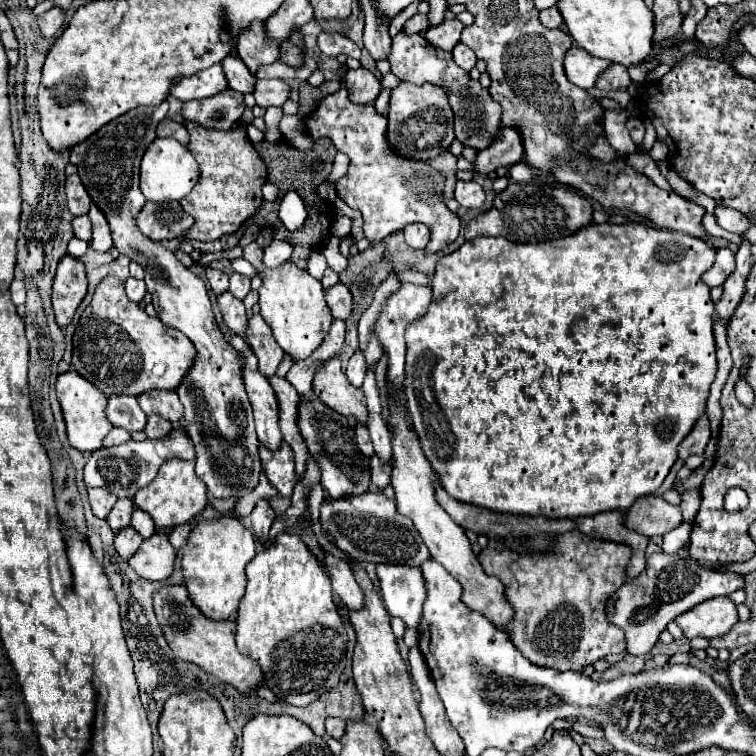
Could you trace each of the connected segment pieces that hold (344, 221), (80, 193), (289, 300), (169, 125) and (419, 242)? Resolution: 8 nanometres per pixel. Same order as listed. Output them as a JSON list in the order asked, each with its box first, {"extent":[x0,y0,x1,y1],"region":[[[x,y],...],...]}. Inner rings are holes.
[{"extent":[332,216,352,236],"region":[[[340,216],[332,224],[332,234],[334,236],[346,236],[346,234],[350,234],[350,230],[352,230],[352,220],[348,216]]]},{"extent":[66,174,92,216],"region":[[[78,174],[68,176],[68,180],[66,180],[66,196],[68,196],[68,210],[74,216],[82,216],[82,214],[88,212],[92,200],[90,200],[90,194],[86,192],[84,184],[80,182]]]},{"extent":[244,242,332,362],"region":[[[250,242],[244,246],[244,258],[256,266],[258,276],[262,278],[260,286],[260,314],[268,322],[268,326],[274,332],[276,342],[284,348],[286,354],[294,358],[294,362],[300,362],[308,358],[324,340],[324,336],[330,330],[332,314],[324,300],[324,288],[320,280],[312,278],[308,270],[298,268],[294,262],[284,262],[282,266],[268,268],[262,262],[262,248],[256,242]]]},{"extent":[156,118,188,144],"region":[[[164,118],[164,120],[158,124],[156,134],[158,134],[160,138],[176,138],[178,142],[188,144],[188,130],[186,130],[186,126],[180,124],[180,122],[168,120],[168,118]]]},{"extent":[404,224,430,248],"region":[[[410,224],[404,228],[404,238],[410,248],[424,248],[430,240],[430,230],[426,230],[422,224]]]}]

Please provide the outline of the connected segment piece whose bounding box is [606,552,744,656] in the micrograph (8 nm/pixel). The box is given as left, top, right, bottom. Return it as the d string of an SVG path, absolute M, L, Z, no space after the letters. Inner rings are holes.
M652 554L646 562L644 572L638 578L628 580L608 602L606 618L624 630L626 636L626 654L648 654L652 646L658 642L660 632L672 622L678 614L694 608L696 604L716 598L728 596L734 590L742 588L742 576L734 572L716 572L700 566L692 558L680 558L678 554Z

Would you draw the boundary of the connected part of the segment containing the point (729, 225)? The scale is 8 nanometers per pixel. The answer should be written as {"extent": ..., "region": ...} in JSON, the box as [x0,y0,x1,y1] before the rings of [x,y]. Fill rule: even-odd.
{"extent":[716,206,754,234],"region":[[[724,206],[716,208],[716,220],[724,230],[730,230],[734,234],[744,234],[748,228],[754,226],[754,220],[750,216],[744,216],[742,212]]]}

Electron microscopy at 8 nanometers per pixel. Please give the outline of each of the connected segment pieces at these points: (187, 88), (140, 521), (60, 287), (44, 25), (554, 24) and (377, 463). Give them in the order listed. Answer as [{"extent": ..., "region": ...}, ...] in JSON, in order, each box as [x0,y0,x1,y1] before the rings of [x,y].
[{"extent":[172,64,228,102],"region":[[[214,64],[192,76],[182,76],[172,88],[172,96],[176,96],[182,102],[202,100],[202,98],[222,92],[226,86],[228,82],[226,82],[226,76],[222,74],[222,66]]]},{"extent":[132,508,156,538],"region":[[[134,508],[134,512],[132,512],[132,526],[134,526],[144,538],[148,538],[150,534],[156,532],[154,520],[152,520],[144,510],[140,510],[140,508]]]},{"extent":[52,254,88,328],"region":[[[66,254],[66,258],[62,258],[62,262],[58,264],[58,272],[52,288],[52,306],[60,328],[72,322],[78,304],[86,296],[86,286],[88,280],[86,280],[84,264],[78,258]]]},{"extent":[36,8,64,38],"region":[[[52,8],[46,14],[38,16],[36,24],[44,38],[54,38],[54,34],[58,34],[64,26],[64,12],[60,8]]]},{"extent":[540,6,564,28],"region":[[[554,6],[554,8],[548,8],[548,10],[542,10],[542,12],[540,12],[540,20],[542,20],[542,24],[548,26],[548,28],[560,28],[560,26],[564,24],[562,14],[560,14],[560,10],[558,10],[556,6]]]},{"extent":[370,454,390,490],"region":[[[376,454],[370,458],[370,474],[372,474],[372,484],[378,490],[384,490],[384,486],[390,484],[390,464],[380,460]]]}]

